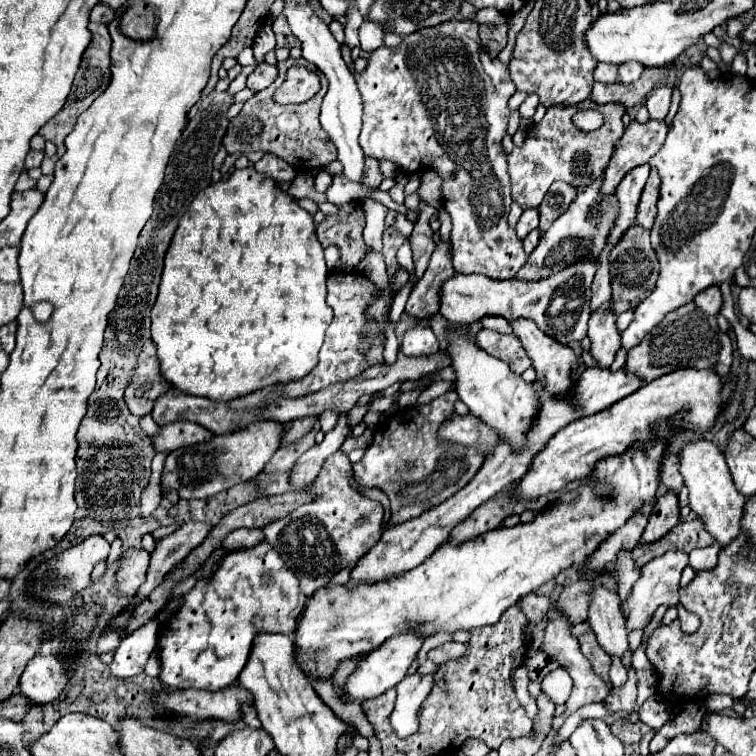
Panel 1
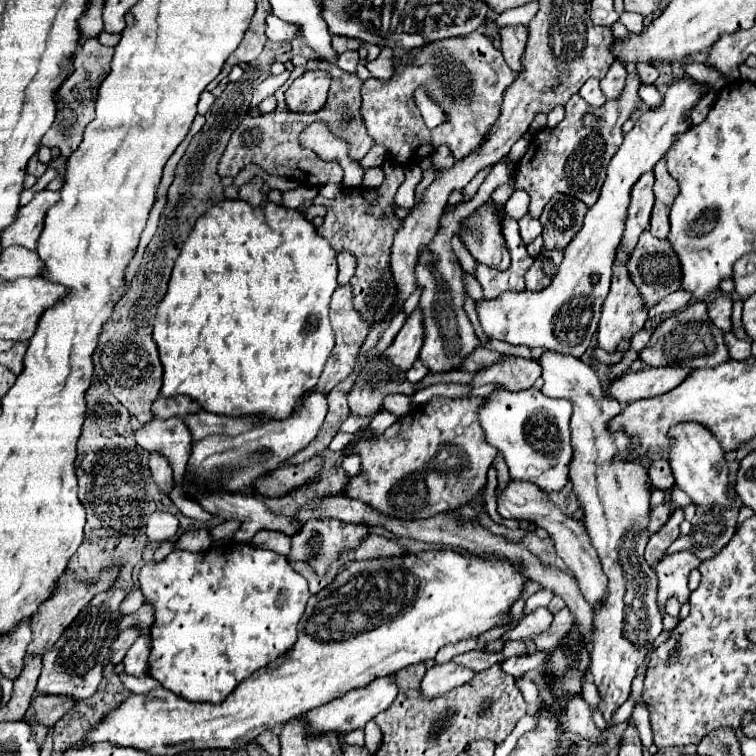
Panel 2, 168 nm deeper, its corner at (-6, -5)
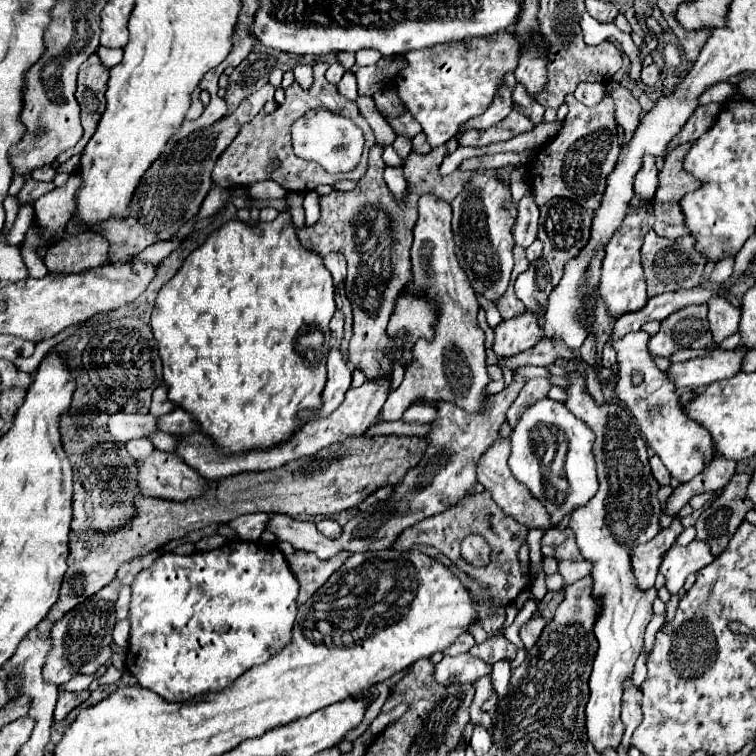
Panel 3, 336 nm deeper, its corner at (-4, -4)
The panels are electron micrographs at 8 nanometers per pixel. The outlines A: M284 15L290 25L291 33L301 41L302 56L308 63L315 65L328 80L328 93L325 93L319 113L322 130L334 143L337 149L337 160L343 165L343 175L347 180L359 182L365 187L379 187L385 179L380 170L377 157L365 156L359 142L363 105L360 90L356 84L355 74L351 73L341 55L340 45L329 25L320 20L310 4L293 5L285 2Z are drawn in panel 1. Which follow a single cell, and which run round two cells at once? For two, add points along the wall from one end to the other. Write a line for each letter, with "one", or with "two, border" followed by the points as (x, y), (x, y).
A: two, border (366, 157), (364, 159), (364, 178), (359, 182)

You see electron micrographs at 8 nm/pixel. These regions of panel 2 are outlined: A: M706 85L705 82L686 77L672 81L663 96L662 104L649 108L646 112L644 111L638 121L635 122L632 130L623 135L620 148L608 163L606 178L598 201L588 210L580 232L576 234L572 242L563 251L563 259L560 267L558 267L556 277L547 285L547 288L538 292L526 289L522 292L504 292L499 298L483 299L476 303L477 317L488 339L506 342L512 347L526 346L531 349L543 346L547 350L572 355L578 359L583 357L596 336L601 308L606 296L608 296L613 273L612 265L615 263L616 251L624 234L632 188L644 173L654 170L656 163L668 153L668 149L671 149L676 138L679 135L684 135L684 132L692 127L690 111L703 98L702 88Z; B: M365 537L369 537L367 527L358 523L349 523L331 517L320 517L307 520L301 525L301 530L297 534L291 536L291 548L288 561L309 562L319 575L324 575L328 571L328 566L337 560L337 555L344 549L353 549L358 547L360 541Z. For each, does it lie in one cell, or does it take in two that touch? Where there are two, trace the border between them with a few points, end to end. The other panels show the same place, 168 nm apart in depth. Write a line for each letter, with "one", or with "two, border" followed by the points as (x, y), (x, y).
A: one
B: one

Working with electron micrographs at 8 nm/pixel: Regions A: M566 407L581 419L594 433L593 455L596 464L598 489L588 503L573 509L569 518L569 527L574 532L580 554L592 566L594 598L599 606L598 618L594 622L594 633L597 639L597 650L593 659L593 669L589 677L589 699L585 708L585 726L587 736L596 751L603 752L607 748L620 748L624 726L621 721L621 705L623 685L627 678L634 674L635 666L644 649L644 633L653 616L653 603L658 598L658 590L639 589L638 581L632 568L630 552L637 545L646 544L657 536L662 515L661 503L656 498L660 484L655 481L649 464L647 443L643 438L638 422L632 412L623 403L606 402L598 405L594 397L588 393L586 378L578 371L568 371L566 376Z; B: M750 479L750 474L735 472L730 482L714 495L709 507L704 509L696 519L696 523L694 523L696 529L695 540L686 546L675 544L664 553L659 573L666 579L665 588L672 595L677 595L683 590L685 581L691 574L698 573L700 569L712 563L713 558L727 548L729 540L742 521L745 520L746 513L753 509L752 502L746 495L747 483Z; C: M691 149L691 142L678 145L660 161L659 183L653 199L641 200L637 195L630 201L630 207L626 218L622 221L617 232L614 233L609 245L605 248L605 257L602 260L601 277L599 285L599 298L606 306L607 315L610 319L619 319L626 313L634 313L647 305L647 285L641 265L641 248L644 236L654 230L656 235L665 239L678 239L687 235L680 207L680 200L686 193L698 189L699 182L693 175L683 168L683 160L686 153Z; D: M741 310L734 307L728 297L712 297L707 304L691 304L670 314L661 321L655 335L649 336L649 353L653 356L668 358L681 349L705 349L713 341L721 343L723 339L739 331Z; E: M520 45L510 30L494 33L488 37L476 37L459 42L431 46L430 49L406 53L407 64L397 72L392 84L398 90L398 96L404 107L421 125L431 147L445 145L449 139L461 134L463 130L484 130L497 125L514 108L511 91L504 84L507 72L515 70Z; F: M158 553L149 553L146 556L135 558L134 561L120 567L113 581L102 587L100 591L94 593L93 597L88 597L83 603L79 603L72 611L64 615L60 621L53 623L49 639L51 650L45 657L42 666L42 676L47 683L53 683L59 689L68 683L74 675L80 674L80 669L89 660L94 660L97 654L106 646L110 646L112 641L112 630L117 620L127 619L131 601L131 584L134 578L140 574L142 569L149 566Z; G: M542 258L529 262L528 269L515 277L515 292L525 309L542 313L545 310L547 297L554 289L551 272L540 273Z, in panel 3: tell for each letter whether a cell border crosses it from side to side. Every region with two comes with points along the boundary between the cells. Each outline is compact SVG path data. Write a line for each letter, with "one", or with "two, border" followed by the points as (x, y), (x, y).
A: one
B: two, border (695, 540), (703, 540), (709, 547), (713, 557)
C: two, border (651, 200), (650, 203), (654, 213), (653, 229)
D: two, border (707, 304), (708, 312), (706, 318), (714, 340)
E: two, border (503, 83), (493, 94), (486, 108), (466, 121), (457, 133)
F: two, border (130, 586), (125, 585), (119, 591), (114, 603), (117, 619)
G: one

